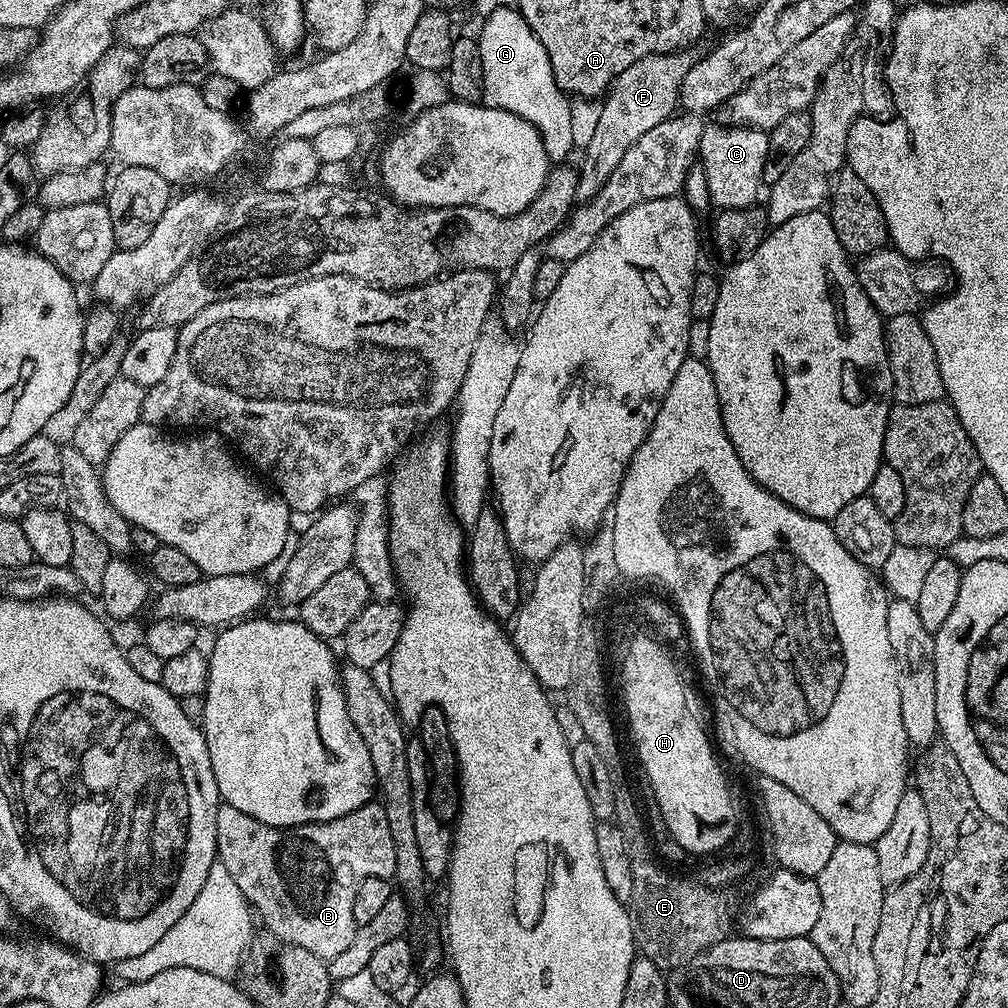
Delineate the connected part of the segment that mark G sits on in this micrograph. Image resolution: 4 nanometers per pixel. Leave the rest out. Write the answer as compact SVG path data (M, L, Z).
M500 7L485 17L481 23L482 28L479 33L477 32L476 39L482 62L483 93L487 101L495 108L504 109L508 113L516 114L530 122L542 138L543 149L546 150L546 156L551 165L560 166L567 163L570 152L575 149L571 137L572 103L568 94L557 86L546 48L542 42L538 42L537 35L522 18L519 9L515 7Z

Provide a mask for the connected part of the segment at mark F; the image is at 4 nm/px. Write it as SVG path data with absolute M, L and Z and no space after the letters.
M688 50L655 52L634 62L634 66L626 66L626 70L618 74L600 104L598 126L594 135L582 150L584 161L578 164L577 201L583 202L598 194L626 150L629 150L646 130L651 130L664 119L670 119L677 111L682 82L694 63L694 56L690 53Z

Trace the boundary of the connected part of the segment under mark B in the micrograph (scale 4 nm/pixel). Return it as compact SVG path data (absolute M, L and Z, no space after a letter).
M374 800L368 804L363 804L358 810L351 811L350 814L346 814L342 818L334 818L325 824L300 824L297 828L271 828L246 814L242 814L242 810L234 810L234 806L221 803L218 810L218 826L216 827L216 854L218 863L226 866L226 870L230 870L230 878L234 878L234 882L238 882L238 890L242 890L242 894L248 899L249 905L255 909L258 916L264 919L264 924L268 927L265 929L271 935L282 938L294 946L302 946L302 950L310 950L310 954L318 954L318 958L327 961L338 958L338 954L342 954L342 950L346 950L346 946L350 946L350 942L354 942L354 934L358 927L354 918L354 897L357 893L357 886L363 881L360 872L374 870L374 866L372 866L374 860L372 860L372 856L368 858L368 854L376 854L376 870L390 870L390 868L394 868L392 867L392 860L397 860L385 808L383 803Z

